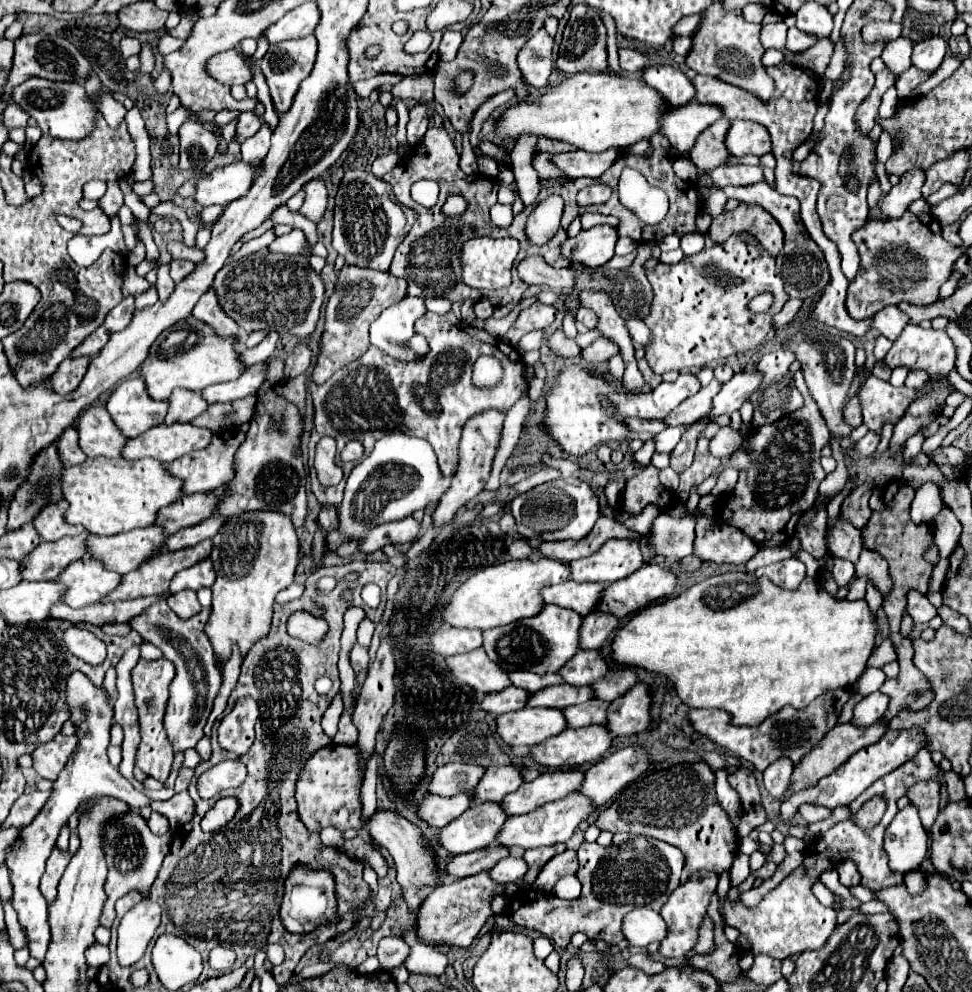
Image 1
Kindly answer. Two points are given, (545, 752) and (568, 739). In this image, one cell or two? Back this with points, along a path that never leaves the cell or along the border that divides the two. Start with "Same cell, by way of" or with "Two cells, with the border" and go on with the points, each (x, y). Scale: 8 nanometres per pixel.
Same cell, by way of (548, 746)

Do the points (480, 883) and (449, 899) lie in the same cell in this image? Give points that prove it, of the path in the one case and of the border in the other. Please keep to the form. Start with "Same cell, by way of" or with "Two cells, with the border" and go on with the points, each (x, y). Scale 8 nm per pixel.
Same cell, by way of (463, 884)

